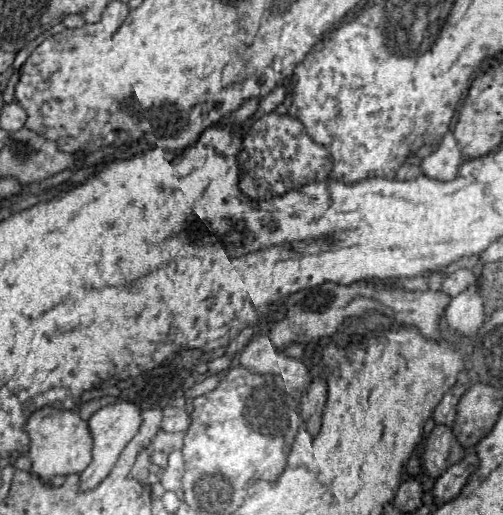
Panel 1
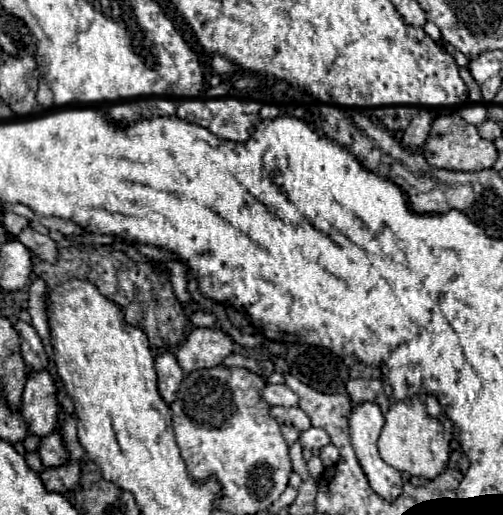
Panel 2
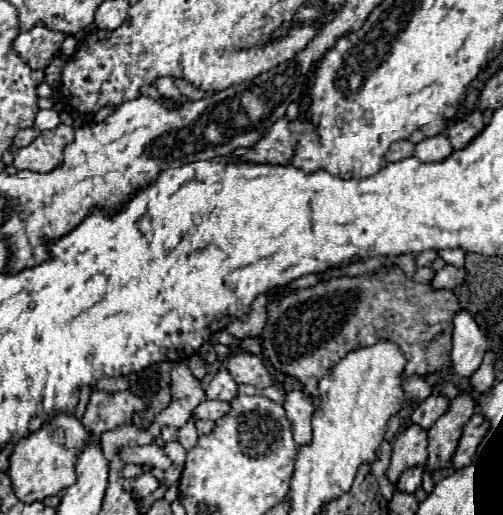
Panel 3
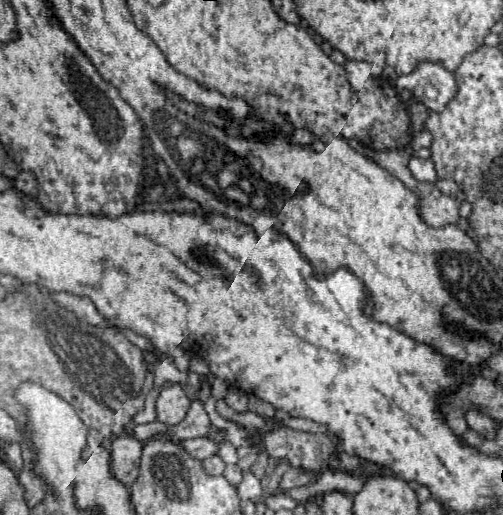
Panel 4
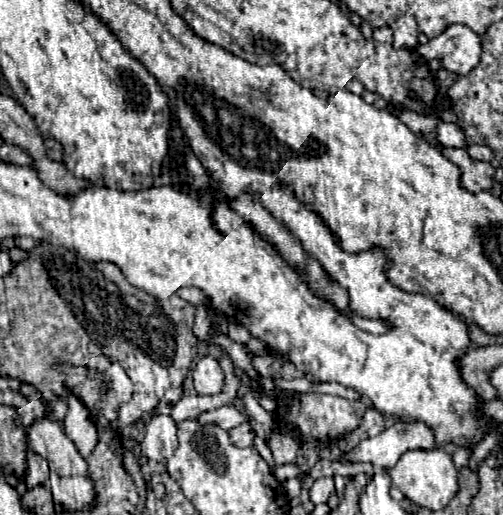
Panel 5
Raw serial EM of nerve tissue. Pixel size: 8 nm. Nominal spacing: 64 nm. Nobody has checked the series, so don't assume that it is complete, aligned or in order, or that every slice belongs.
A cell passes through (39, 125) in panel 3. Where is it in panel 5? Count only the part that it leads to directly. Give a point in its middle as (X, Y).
(449, 134)

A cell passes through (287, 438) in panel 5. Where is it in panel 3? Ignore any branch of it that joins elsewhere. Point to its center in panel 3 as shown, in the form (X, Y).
(173, 450)

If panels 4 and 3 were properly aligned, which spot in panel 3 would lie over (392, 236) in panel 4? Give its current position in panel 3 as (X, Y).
(55, 188)

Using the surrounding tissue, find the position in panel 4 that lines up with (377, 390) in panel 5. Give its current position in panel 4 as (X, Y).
(341, 423)

